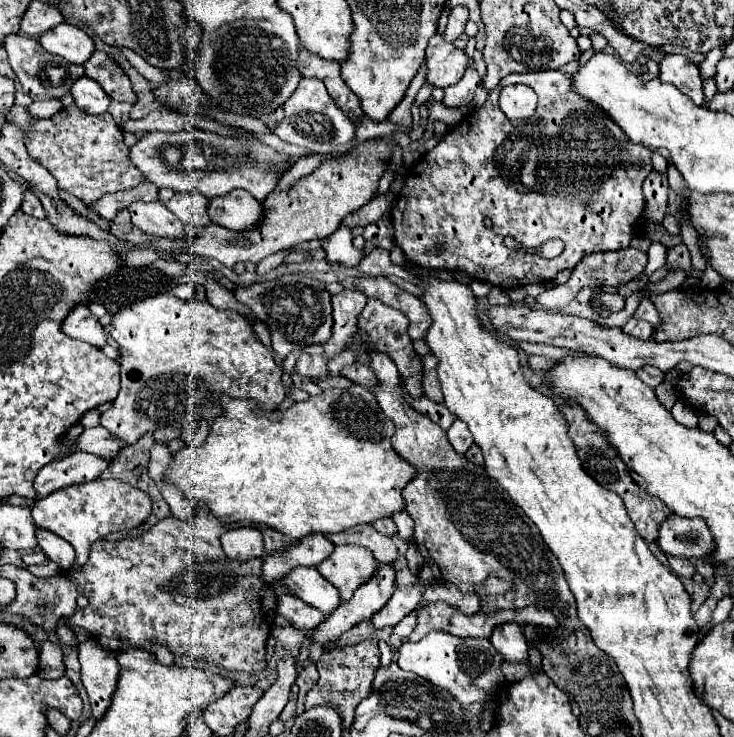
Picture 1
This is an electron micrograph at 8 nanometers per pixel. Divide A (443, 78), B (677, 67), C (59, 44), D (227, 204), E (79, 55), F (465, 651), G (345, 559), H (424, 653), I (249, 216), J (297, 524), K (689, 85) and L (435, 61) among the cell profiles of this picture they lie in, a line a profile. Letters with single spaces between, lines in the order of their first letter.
A L
B K
C E
D I
F H
G
J

